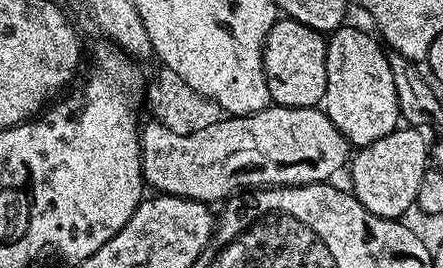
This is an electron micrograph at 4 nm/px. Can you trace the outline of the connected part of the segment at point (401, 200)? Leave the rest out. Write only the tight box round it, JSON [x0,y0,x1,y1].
[349,127,425,218]

